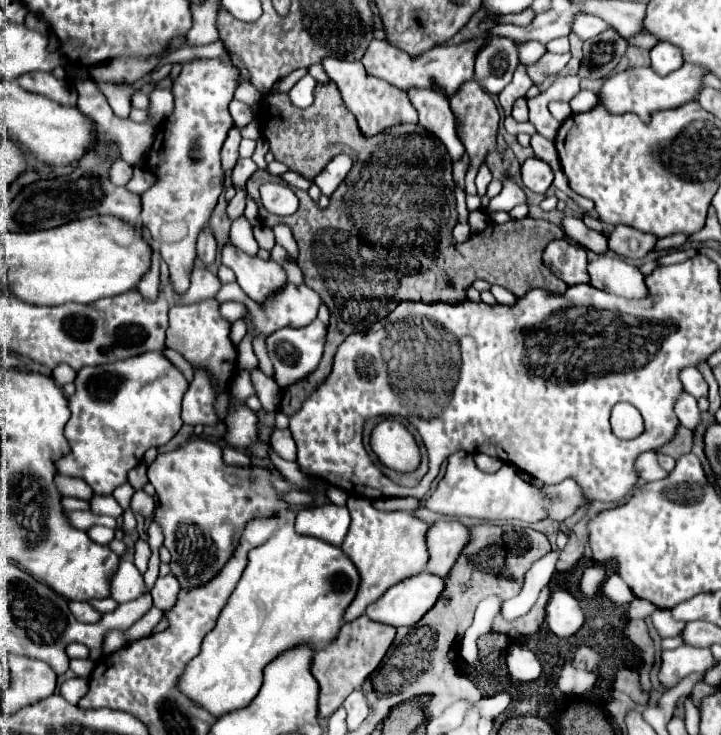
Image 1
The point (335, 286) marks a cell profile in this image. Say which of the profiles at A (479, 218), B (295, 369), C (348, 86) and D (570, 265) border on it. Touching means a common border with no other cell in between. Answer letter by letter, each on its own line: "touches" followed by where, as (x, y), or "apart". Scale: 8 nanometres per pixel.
A: touches (482, 230)
B: touches (317, 365)
C: touches (357, 121)
D: touches (549, 267)

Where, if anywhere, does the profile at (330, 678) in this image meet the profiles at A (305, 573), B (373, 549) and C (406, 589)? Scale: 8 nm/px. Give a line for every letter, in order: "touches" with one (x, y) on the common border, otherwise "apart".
A: touches (334, 638)
B: touches (354, 618)
C: touches (379, 621)

